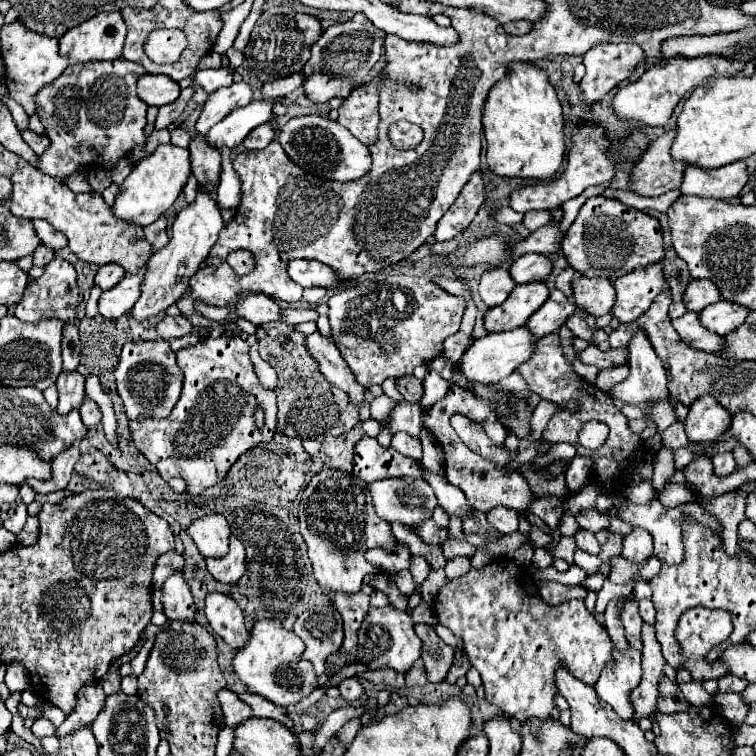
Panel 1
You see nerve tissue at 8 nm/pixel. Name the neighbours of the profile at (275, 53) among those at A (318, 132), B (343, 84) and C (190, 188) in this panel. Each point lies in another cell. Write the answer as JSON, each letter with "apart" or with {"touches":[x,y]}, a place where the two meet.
{"A":"apart","B":{"touches":[311,51]},"C":"apart"}

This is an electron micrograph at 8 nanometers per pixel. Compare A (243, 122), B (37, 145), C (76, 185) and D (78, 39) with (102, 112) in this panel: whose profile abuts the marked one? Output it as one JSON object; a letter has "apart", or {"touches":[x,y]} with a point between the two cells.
{"A":"apart","B":{"touches":[48,145]},"C":{"touches":[68,175]},"D":{"touches":[95,60]}}

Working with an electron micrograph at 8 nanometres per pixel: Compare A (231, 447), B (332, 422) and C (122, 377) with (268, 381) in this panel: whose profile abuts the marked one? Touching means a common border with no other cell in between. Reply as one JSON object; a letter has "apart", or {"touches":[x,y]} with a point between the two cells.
{"A":{"touches":[256,372]},"B":{"touches":[268,364]},"C":"apart"}

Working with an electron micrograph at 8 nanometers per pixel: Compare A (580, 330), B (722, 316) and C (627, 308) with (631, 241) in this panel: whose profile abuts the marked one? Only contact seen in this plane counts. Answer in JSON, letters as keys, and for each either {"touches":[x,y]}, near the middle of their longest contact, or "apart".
{"A":"apart","B":"apart","C":{"touches":[637,268]}}

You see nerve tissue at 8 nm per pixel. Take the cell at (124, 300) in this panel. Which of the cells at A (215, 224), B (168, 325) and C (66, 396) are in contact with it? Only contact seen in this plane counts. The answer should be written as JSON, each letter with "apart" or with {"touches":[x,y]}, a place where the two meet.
{"A":{"touches":[140,290]},"B":"apart","C":"apart"}

